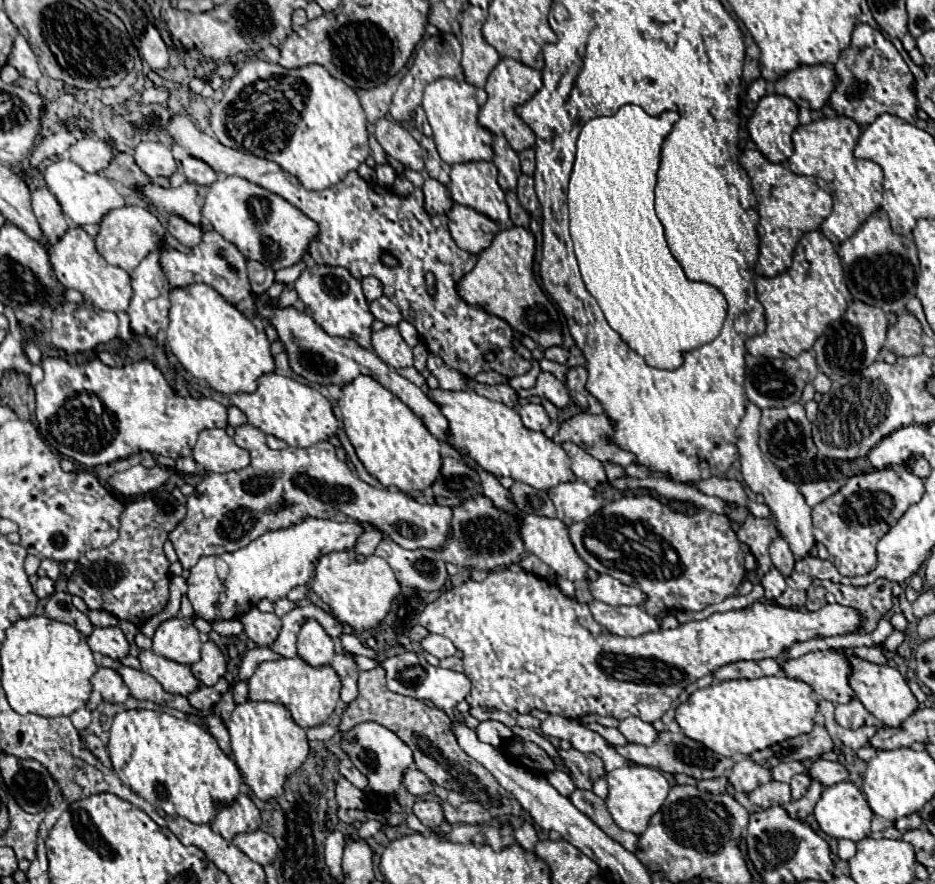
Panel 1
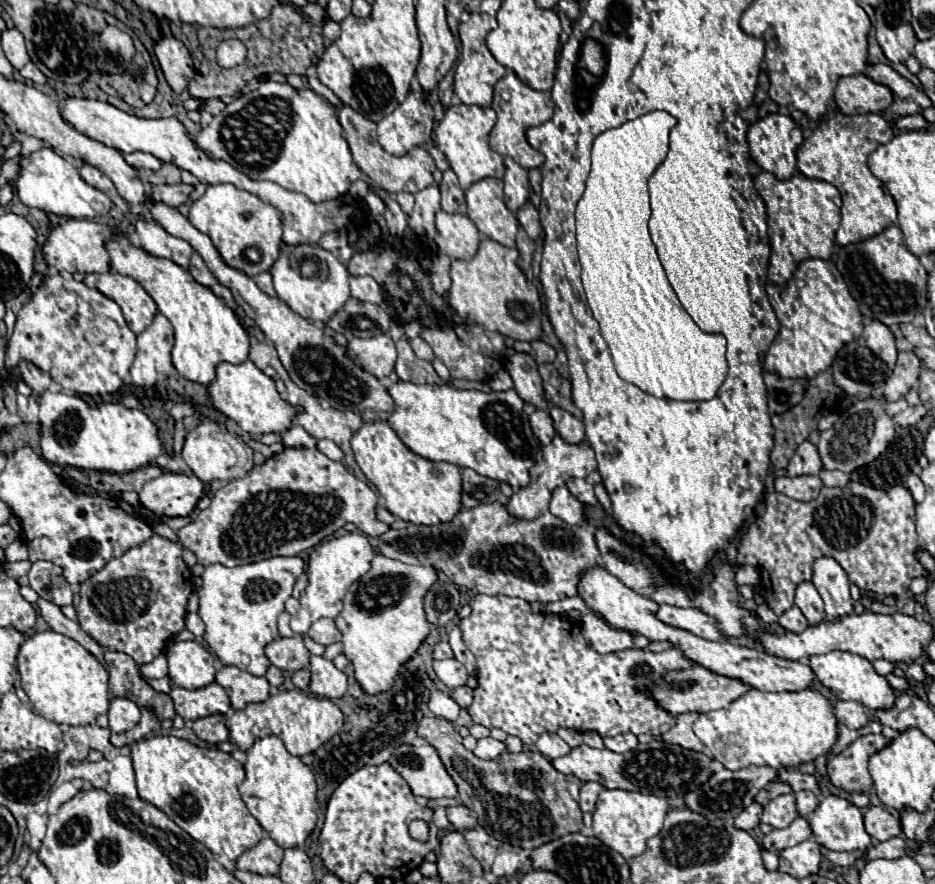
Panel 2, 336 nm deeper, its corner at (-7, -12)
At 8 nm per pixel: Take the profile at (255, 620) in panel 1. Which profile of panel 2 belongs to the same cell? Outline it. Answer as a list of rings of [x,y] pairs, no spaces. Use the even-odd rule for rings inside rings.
[[[299,635],[289,637],[289,639],[281,637],[273,643],[269,643],[265,653],[271,659],[271,663],[275,667],[279,667],[281,671],[291,671],[293,673],[293,671],[309,667],[311,653],[307,651],[307,647],[303,645],[303,639]]]

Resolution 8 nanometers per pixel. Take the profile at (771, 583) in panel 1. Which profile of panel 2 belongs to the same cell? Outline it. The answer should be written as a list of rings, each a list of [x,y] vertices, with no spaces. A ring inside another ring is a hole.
[[[791,607],[789,611],[785,611],[781,617],[779,617],[779,625],[789,631],[789,633],[801,633],[805,631],[805,627],[809,625],[805,615],[799,611],[799,607]]]

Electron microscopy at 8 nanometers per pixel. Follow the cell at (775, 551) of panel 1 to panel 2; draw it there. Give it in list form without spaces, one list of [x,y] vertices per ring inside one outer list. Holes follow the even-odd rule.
[[[801,583],[795,591],[795,605],[801,609],[801,613],[807,617],[809,625],[819,625],[825,619],[823,611],[823,599],[817,593],[813,583]]]

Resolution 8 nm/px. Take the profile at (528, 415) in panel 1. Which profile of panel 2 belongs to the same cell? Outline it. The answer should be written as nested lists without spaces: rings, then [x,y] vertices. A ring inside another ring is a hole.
[[[537,409],[529,419],[531,419],[531,427],[533,427],[533,433],[537,435],[537,439],[539,439],[543,445],[549,445],[551,439],[555,437],[553,419],[551,419],[551,415],[549,415],[549,409]]]

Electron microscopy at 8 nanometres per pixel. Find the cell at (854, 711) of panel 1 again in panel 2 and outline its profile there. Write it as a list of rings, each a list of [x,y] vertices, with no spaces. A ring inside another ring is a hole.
[[[837,701],[835,703],[835,717],[839,723],[847,725],[849,729],[859,729],[869,721],[867,709],[855,701]]]

